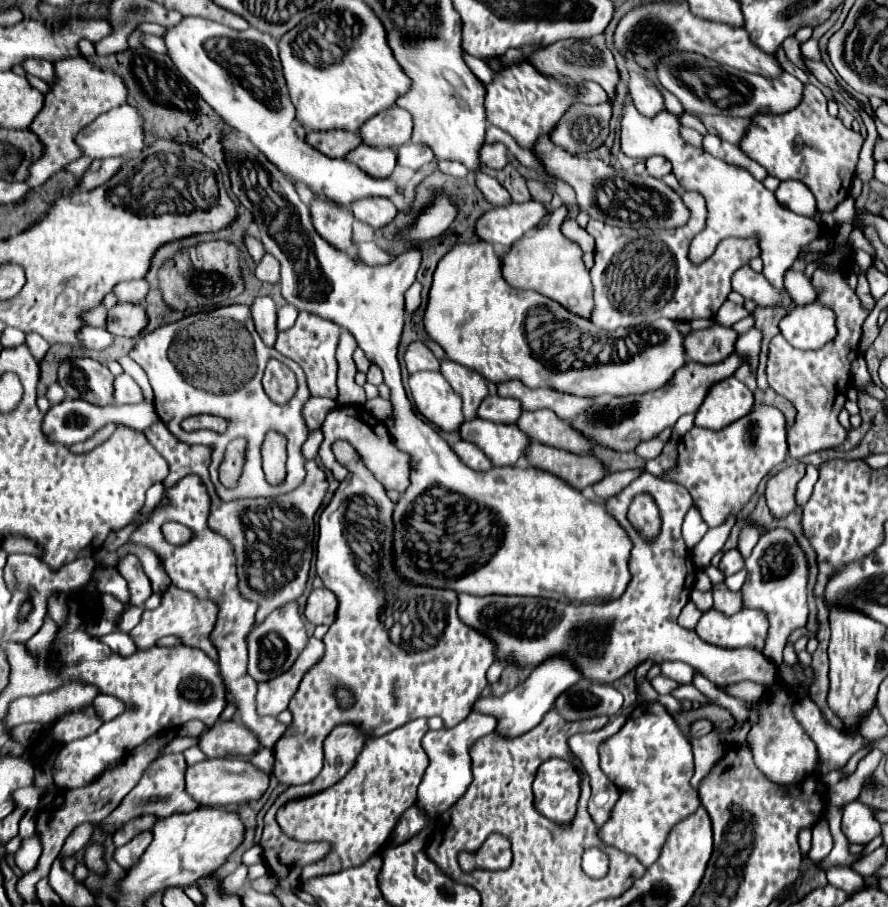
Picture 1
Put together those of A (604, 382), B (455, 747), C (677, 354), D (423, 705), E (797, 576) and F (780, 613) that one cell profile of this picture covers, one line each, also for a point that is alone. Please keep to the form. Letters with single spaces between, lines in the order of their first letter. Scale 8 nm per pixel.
A C
B
D
E F

